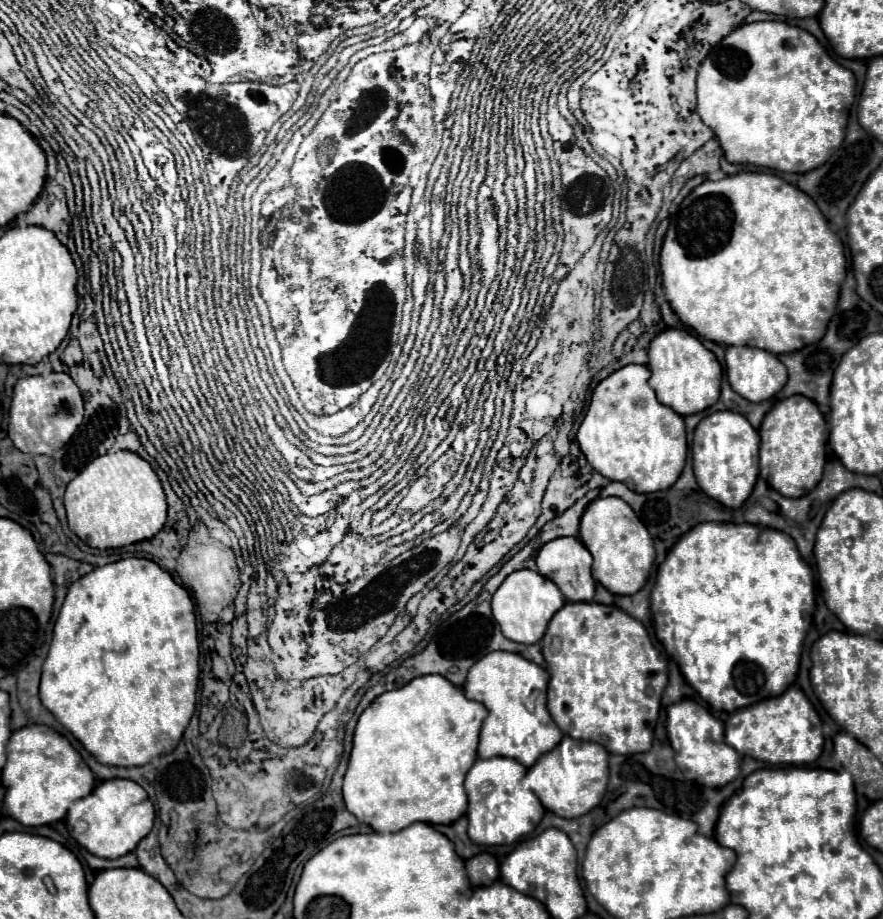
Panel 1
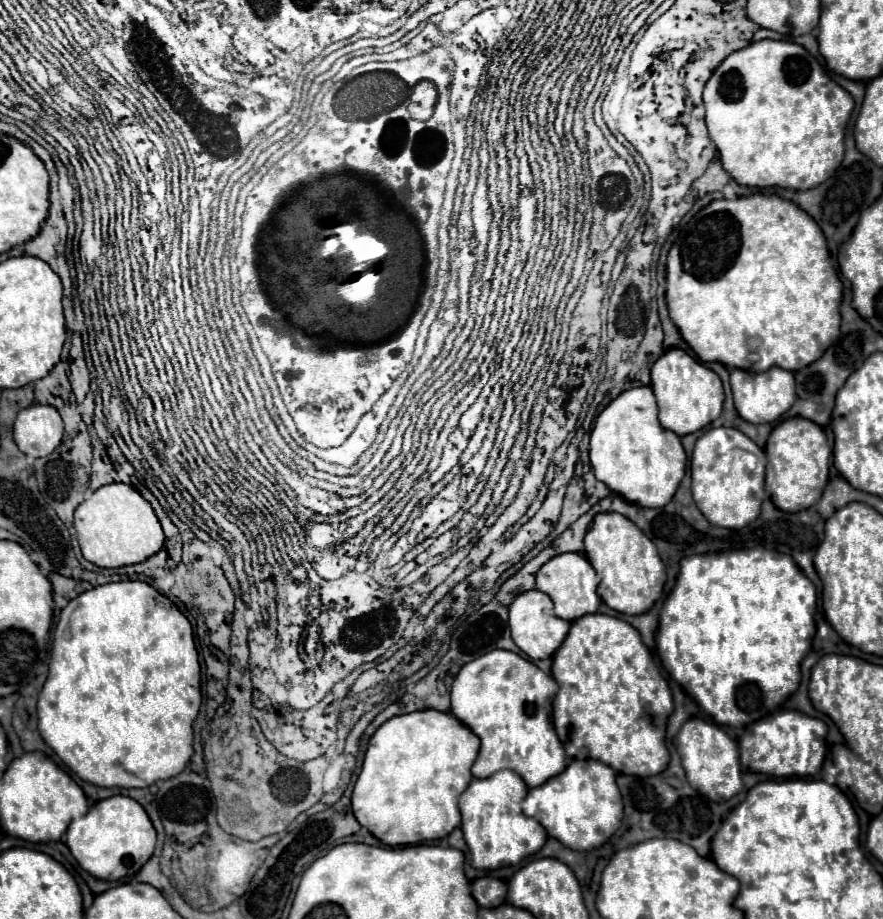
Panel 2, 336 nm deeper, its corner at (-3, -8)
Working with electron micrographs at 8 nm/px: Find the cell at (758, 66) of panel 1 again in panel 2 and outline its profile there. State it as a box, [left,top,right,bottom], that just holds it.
[704,39,854,191]

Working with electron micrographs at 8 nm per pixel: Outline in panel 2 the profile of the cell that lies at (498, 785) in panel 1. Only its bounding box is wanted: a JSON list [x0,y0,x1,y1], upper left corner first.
[458,771,554,869]

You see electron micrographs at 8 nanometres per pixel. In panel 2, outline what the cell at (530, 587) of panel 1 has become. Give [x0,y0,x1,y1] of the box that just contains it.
[510,589,570,659]

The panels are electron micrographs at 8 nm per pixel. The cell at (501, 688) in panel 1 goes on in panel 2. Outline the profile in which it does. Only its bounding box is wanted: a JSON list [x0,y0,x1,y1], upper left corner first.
[450,649,566,787]

